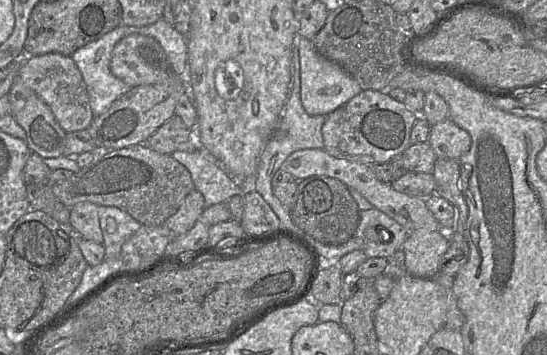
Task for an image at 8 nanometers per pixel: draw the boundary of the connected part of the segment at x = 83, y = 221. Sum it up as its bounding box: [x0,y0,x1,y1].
[69,202,103,244]

